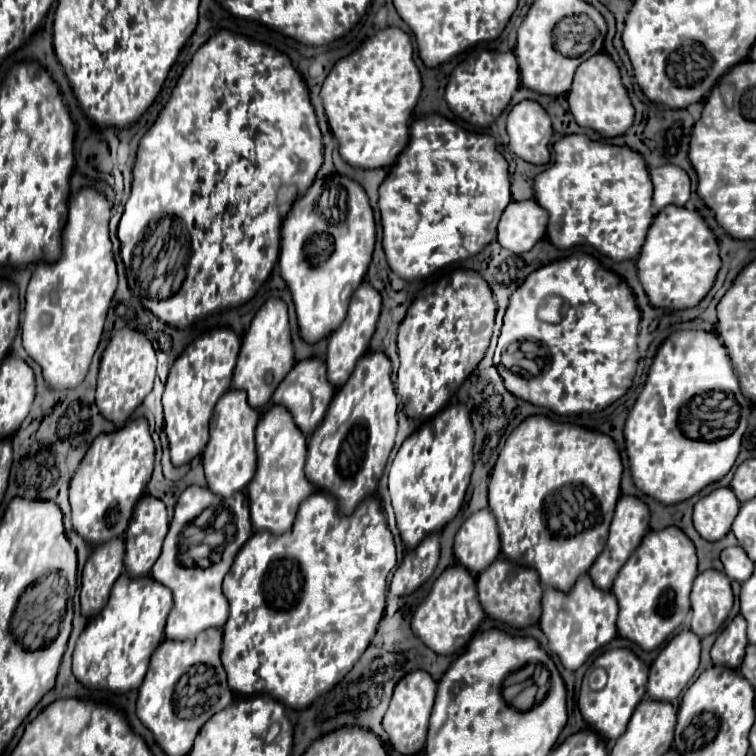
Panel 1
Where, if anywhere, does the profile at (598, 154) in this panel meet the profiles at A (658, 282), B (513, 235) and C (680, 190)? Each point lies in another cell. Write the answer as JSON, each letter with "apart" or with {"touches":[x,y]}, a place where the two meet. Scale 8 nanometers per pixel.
{"A":{"touches":[645,237]},"B":{"touches":[541,207]},"C":{"touches":[652,190]}}

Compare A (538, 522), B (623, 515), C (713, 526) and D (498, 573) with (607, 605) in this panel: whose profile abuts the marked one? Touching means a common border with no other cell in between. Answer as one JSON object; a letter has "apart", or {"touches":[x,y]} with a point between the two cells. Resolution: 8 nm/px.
{"A":{"touches":[570,588]},"B":{"touches":[595,585]},"C":"apart","D":{"touches":[541,605]}}

